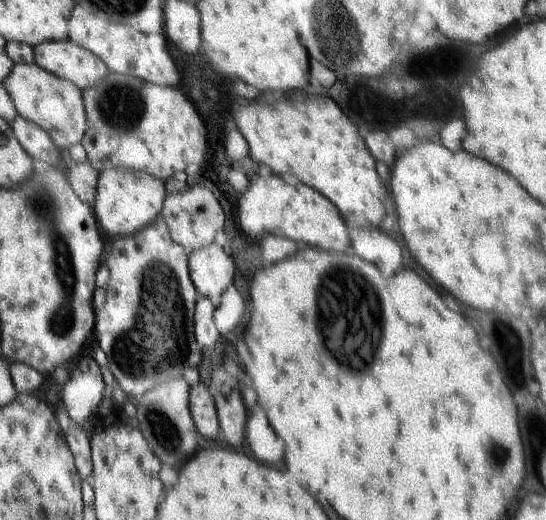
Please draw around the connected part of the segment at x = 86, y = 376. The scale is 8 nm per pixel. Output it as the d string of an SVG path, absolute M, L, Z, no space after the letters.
M81 357L64 385L62 399L67 413L71 421L82 426L91 415L97 414L103 399L105 383L97 361Z

